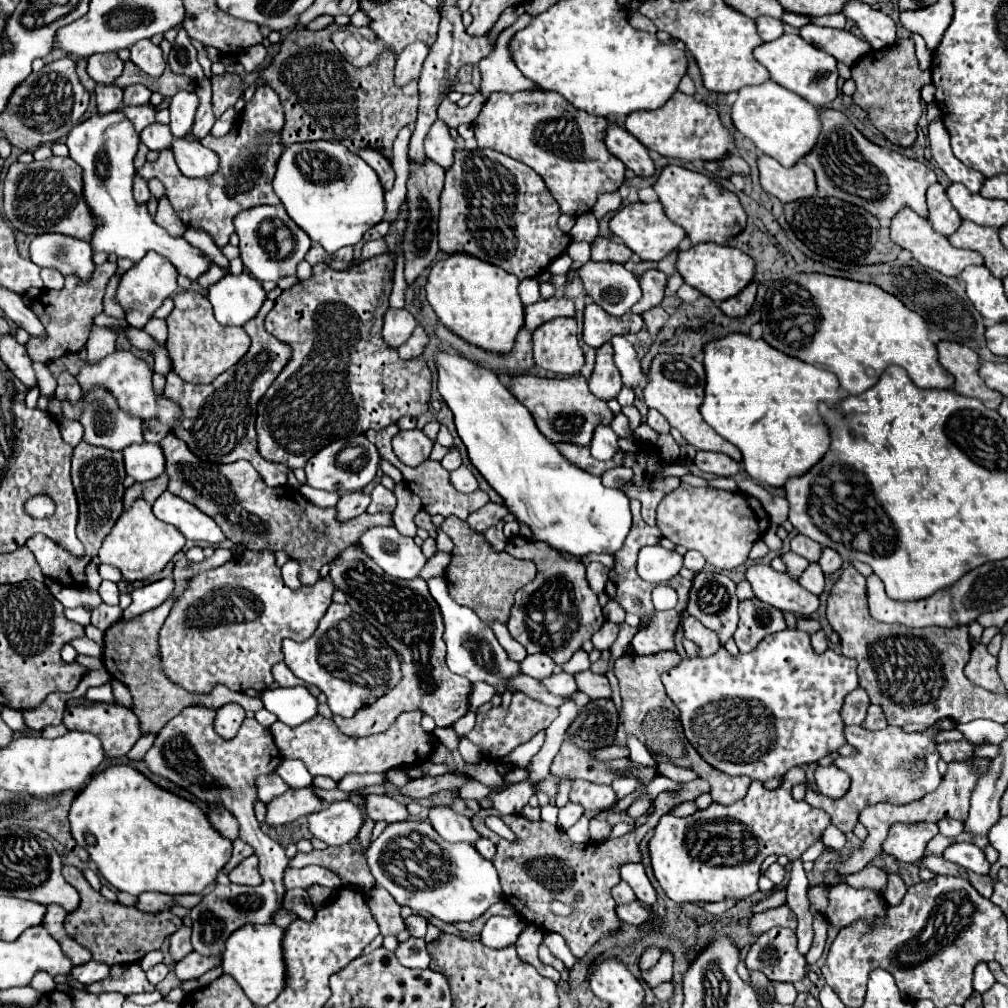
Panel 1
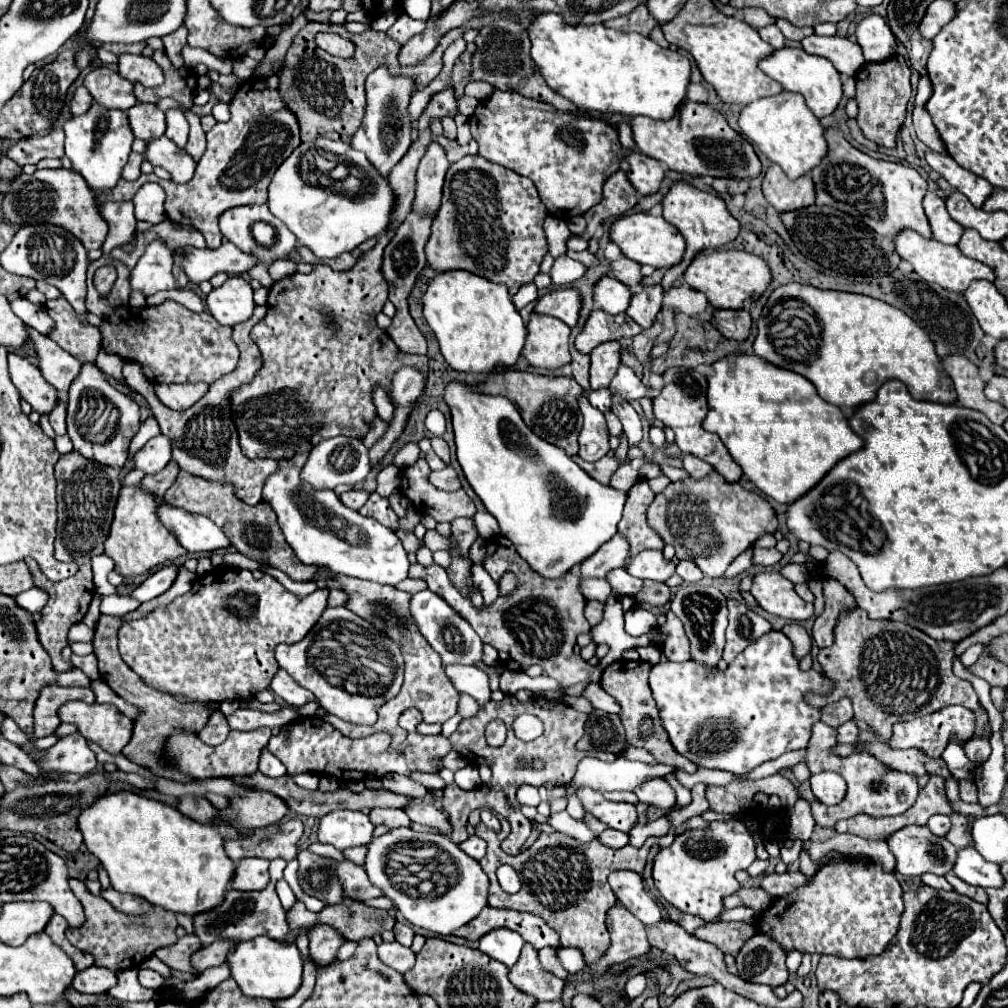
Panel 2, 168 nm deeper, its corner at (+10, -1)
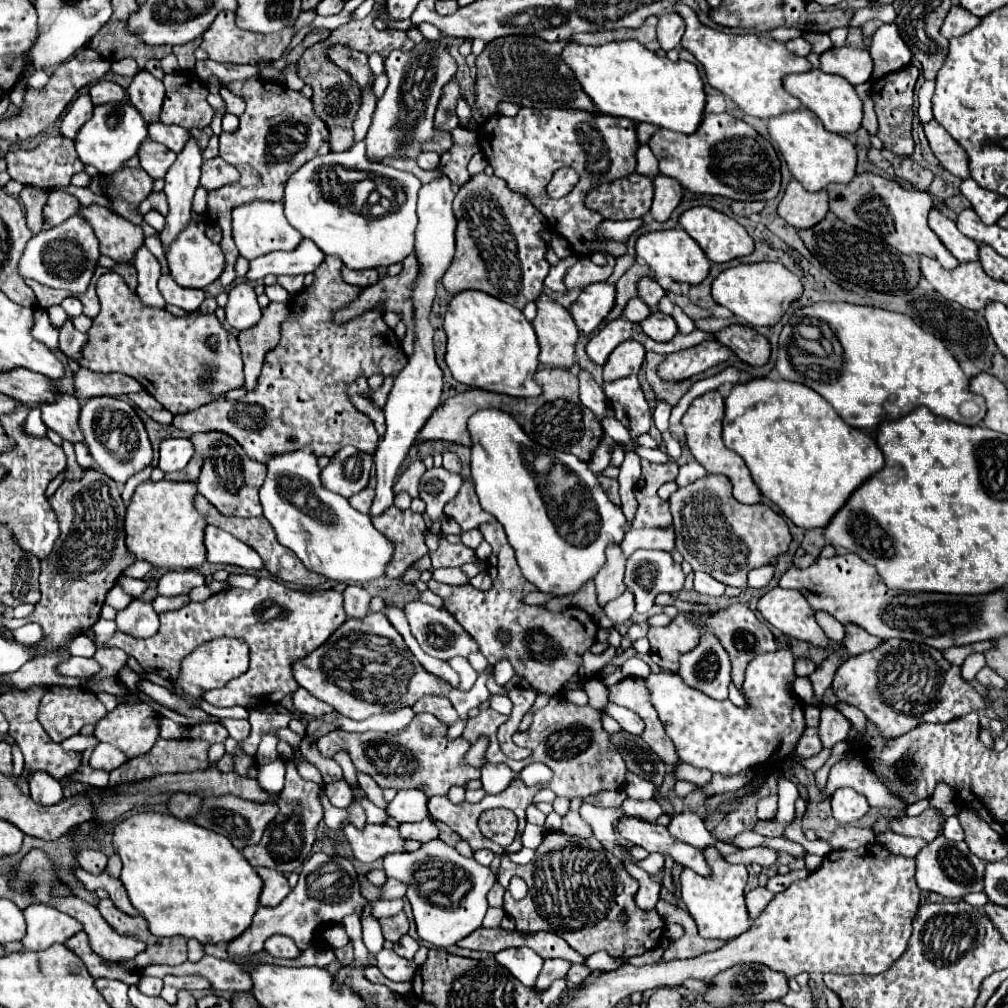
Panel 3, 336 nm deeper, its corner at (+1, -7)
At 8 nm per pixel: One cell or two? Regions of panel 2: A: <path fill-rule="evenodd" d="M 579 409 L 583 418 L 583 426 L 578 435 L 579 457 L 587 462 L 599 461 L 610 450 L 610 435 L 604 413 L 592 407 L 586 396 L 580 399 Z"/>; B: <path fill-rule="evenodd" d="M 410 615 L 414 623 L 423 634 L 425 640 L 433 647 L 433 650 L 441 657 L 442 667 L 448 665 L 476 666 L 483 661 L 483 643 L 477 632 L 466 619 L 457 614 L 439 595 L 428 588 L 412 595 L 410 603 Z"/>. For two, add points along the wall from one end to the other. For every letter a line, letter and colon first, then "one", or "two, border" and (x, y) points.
A: one
B: one

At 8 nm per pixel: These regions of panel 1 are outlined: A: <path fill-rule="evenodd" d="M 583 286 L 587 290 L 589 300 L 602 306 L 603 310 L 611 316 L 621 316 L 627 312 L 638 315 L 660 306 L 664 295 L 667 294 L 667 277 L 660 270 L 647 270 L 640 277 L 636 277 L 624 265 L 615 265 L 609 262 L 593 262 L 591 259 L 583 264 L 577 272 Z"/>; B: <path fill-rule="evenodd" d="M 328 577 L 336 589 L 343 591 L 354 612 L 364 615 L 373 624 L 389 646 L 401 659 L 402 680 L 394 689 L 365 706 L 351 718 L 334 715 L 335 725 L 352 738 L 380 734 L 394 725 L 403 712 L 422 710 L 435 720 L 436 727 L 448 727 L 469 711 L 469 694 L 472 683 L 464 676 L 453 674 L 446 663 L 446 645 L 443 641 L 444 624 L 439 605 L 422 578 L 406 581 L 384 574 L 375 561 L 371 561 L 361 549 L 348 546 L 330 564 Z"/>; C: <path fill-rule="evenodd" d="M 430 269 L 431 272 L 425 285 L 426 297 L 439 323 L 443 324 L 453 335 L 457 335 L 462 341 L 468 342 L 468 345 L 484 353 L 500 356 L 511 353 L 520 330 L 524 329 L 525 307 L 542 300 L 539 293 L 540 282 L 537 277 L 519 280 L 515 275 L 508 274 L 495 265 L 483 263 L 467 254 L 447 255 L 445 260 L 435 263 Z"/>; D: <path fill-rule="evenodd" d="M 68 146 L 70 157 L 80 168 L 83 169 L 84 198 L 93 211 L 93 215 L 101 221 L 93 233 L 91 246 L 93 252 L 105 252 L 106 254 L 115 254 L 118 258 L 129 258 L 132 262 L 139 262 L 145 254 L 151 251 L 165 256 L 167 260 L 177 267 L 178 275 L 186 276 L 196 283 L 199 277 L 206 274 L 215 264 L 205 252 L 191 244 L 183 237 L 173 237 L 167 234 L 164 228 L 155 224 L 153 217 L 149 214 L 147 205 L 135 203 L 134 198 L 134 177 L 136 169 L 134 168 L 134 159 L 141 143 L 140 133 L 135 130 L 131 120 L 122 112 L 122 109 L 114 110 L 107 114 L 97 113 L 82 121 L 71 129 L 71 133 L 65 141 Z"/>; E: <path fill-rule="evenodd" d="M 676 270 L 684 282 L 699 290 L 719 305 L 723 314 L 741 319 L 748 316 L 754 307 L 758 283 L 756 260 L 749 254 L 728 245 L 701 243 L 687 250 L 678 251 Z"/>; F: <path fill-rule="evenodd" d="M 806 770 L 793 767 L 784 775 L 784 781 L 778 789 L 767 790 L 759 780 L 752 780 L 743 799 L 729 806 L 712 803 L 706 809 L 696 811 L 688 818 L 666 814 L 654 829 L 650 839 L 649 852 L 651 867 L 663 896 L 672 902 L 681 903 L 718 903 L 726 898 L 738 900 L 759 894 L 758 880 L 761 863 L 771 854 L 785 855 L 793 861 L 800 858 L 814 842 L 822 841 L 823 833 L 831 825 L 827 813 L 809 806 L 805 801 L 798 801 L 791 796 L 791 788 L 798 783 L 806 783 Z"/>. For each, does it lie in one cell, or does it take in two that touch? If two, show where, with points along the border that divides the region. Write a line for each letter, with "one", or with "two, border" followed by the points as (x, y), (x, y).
A: two, border (638, 277), (641, 296), (630, 310)
B: one
C: two, border (520, 280), (517, 291), (520, 300), (526, 306)
D: one
E: two, border (756, 280), (753, 280), (739, 293), (725, 299), (719, 305)
F: one

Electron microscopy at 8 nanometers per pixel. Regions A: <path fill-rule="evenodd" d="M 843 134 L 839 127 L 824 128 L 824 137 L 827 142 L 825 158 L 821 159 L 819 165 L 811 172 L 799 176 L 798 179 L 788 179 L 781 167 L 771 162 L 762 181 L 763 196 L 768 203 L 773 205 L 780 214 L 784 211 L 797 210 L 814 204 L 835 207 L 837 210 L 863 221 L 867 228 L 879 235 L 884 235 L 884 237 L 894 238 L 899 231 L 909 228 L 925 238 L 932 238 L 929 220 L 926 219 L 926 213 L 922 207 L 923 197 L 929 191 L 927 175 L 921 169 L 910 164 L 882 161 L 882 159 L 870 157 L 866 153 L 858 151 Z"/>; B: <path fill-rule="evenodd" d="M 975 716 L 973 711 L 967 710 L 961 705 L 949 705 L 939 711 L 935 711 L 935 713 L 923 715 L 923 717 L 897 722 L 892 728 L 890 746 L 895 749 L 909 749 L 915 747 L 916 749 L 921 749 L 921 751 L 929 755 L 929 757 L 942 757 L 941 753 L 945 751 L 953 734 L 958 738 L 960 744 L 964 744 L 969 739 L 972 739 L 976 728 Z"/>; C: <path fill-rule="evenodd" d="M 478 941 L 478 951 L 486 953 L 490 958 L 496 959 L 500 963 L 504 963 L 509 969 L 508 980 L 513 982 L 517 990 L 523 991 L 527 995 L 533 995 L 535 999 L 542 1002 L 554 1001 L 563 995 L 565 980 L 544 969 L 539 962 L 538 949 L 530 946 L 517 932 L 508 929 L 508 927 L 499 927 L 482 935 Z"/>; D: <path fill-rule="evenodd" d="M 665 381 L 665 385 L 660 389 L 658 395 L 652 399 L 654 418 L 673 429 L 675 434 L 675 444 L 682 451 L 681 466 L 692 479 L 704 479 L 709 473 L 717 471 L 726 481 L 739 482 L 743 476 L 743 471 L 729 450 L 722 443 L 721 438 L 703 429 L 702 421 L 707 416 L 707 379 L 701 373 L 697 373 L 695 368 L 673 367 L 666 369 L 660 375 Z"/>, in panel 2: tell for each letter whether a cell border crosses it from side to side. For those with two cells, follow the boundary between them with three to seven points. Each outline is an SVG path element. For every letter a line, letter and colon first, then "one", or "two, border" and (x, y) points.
A: two, border (810, 172), (814, 188), (816, 203)
B: one
C: two, border (526, 942), (520, 950), (519, 957), (508, 968)
D: two, border (683, 455), (685, 453), (694, 454), (716, 469)

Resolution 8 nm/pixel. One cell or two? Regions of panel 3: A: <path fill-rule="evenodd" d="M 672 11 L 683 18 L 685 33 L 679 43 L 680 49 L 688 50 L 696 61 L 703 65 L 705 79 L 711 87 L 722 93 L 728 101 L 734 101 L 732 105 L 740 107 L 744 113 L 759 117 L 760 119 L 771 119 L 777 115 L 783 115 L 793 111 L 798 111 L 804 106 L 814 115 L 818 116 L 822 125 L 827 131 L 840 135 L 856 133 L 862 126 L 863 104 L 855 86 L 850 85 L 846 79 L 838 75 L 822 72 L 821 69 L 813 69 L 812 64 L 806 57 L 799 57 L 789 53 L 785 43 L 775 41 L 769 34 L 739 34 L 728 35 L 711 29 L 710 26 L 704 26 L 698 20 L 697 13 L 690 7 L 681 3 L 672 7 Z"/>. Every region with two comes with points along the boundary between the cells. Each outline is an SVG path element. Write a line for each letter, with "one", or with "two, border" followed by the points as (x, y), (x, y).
A: two, border (812, 68), (805, 72), (790, 73), (782, 80), (783, 86), (802, 105)

